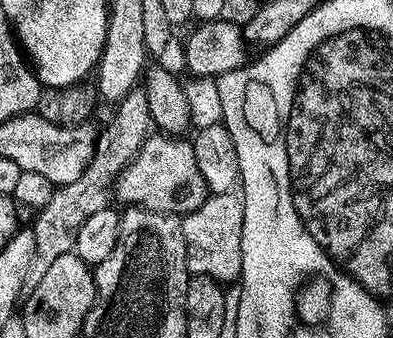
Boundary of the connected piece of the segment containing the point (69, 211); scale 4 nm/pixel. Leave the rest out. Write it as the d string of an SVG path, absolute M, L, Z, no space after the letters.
M136 87L117 104L117 111L110 121L105 134L103 132L96 140L96 150L90 165L83 170L76 182L58 186L50 199L38 210L38 215L31 230L34 233L33 256L22 281L22 296L31 295L33 289L45 277L46 270L57 258L70 254L75 248L77 229L84 221L108 206L111 184L118 178L120 172L131 162L132 157L139 151L140 145L147 139L153 129L153 119L150 115L146 93Z

